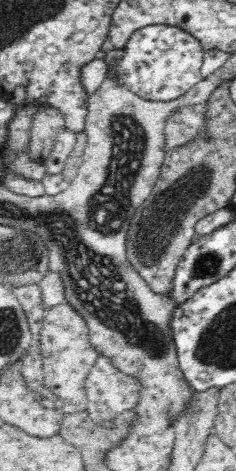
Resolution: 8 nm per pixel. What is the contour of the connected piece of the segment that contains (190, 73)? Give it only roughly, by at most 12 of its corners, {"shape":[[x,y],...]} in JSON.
{"shape":[[174,25],[130,36],[116,82],[172,101],[202,79],[205,51]]}

